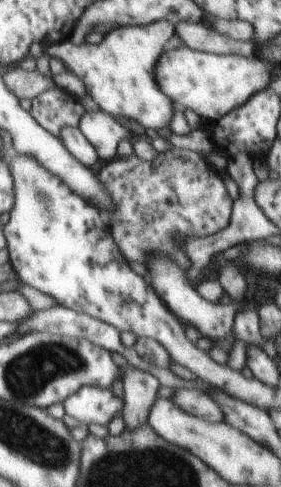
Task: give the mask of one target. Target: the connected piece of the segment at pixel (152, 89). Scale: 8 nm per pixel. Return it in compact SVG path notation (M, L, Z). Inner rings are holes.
M158 21L150 25L122 26L109 31L102 43L80 46L66 42L44 47L49 58L59 58L85 85L86 94L101 111L114 118L123 117L143 127L152 134L167 134L175 106L159 88L155 68L162 57L164 43L174 34L170 21Z

